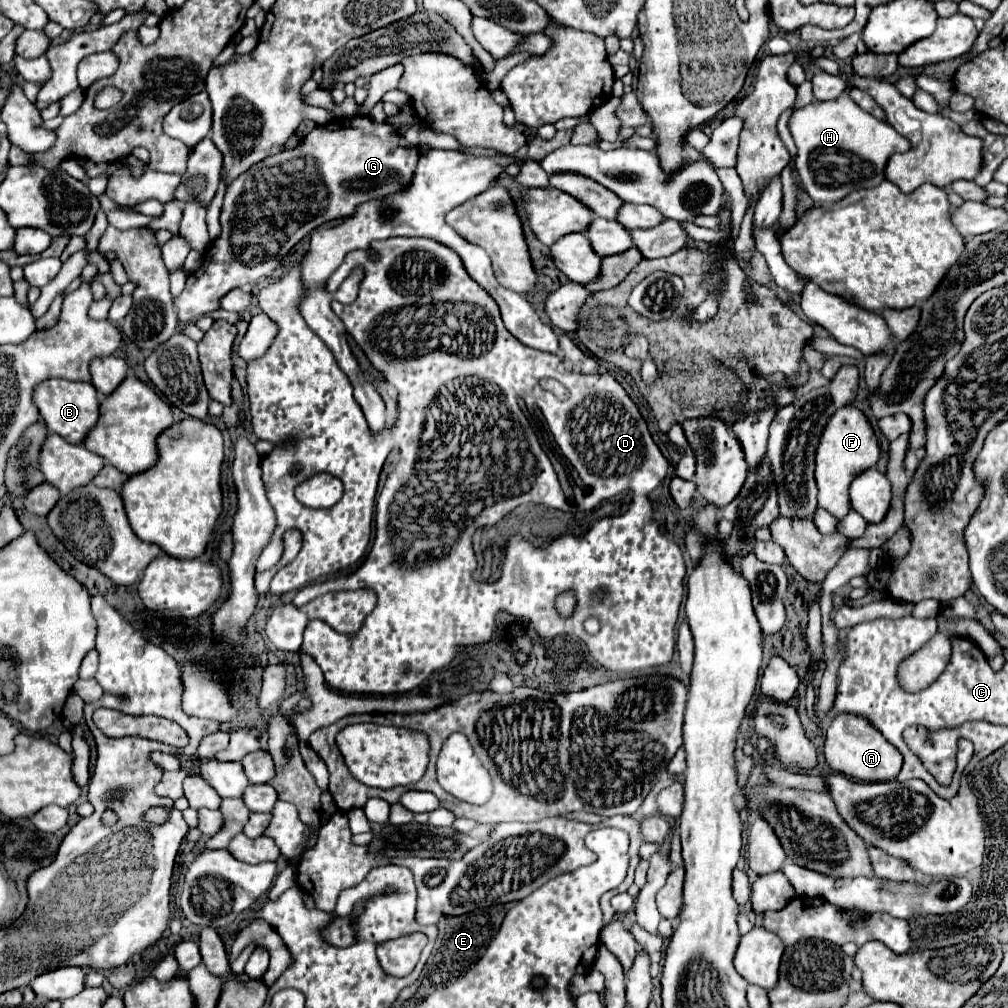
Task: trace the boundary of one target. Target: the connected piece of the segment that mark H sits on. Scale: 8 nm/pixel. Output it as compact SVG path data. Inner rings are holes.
M848 89L832 101L824 101L824 103L822 101L812 101L810 105L796 109L792 113L790 121L788 121L788 129L794 137L796 147L798 147L796 169L800 173L802 187L808 191L810 199L818 205L836 203L854 189L872 189L872 187L876 187L878 183L884 181L884 167L886 167L888 157L892 153L898 153L898 151L904 153L904 151L910 149L910 141L906 137L902 137L892 125L872 117L870 113L864 113L852 101L852 97L848 97Z

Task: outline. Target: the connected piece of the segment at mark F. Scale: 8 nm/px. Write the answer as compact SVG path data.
M846 405L844 409L838 409L824 427L824 433L820 437L820 445L816 449L816 485L818 485L818 505L832 513L834 517L844 517L850 511L850 499L848 499L848 487L852 479L866 471L868 467L874 467L880 455L880 447L876 443L876 435L872 427L868 425L862 411L856 407Z

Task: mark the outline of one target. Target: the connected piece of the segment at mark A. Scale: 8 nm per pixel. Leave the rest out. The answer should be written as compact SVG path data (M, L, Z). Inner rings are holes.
M838 715L836 721L832 721L830 727L826 729L826 741L824 741L826 761L836 773L842 773L852 779L892 781L900 773L902 755L880 733L874 733L874 729L868 729L868 727L872 725L868 725L868 721L862 717Z

